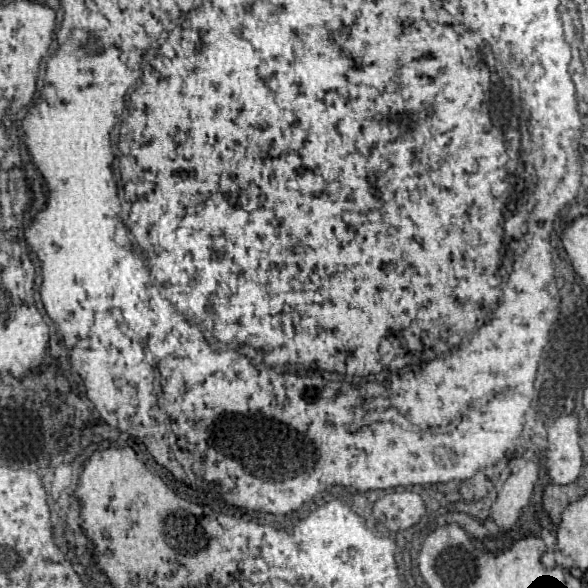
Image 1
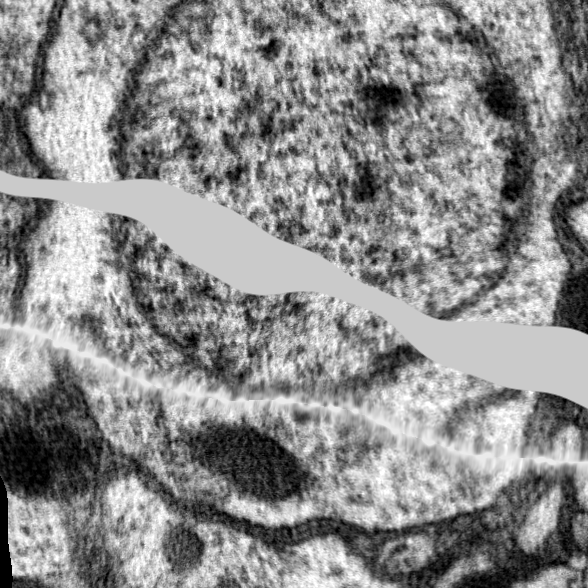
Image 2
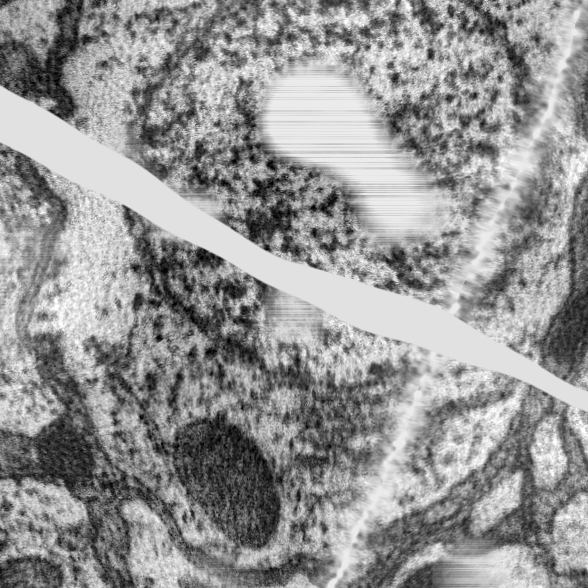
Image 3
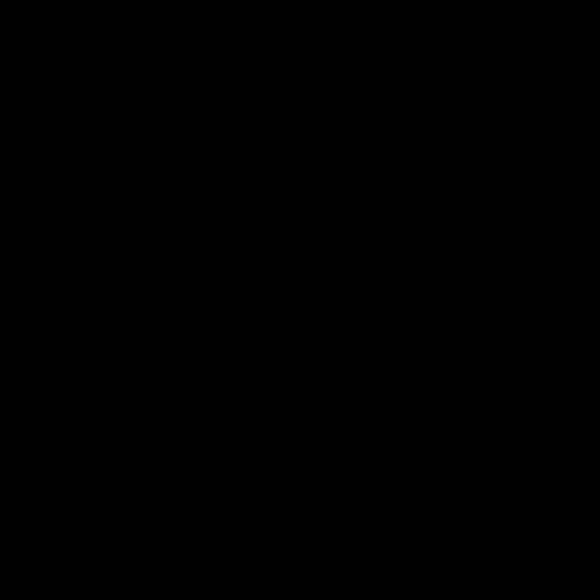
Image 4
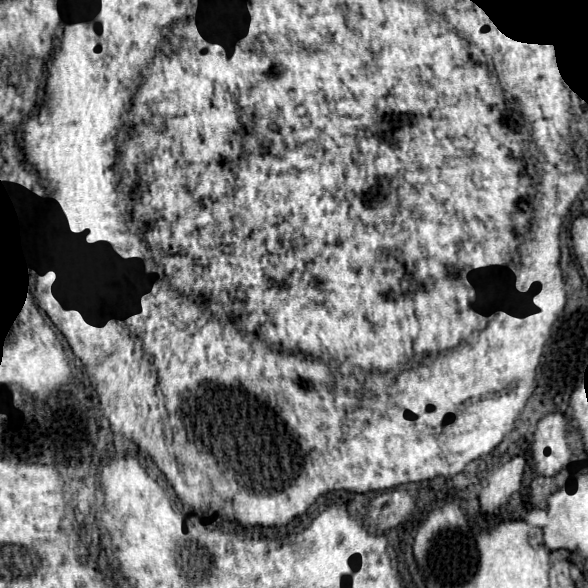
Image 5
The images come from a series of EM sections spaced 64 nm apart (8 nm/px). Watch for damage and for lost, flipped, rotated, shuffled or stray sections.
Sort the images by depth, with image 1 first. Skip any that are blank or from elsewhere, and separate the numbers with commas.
1, 2, 5, 3

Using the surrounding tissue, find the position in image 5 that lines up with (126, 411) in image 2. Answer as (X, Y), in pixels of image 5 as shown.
(128, 384)

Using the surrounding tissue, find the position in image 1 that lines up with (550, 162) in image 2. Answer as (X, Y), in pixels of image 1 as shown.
(551, 173)

